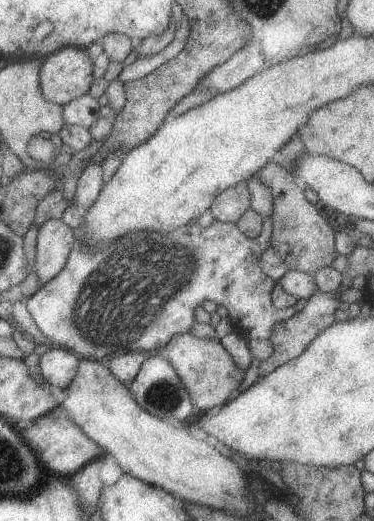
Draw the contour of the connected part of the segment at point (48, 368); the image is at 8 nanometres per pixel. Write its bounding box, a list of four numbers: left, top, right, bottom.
[42,348,82,389]

